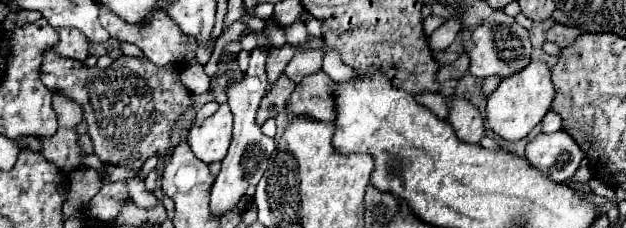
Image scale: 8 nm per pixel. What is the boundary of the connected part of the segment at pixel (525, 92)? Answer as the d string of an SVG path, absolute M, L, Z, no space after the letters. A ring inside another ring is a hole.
M530 61L530 65L524 71L500 81L498 89L488 97L486 105L488 125L498 137L506 141L520 141L544 119L554 95L556 91L550 79L550 69L540 61Z

